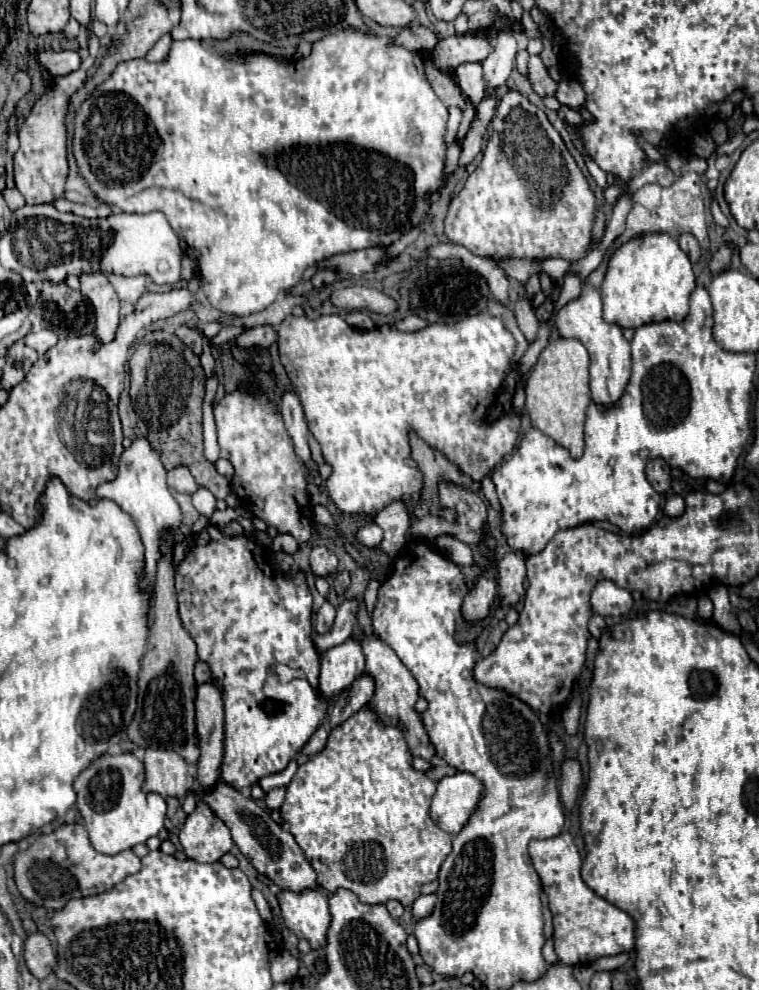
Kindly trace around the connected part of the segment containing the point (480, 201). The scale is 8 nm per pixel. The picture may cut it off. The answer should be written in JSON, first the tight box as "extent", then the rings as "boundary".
{"extent":[444,91,598,263],"boundary":[[[508,91],[496,107],[492,135],[488,137],[482,163],[468,175],[462,191],[450,201],[444,235],[478,257],[528,257],[540,261],[548,257],[564,257],[574,263],[582,259],[590,247],[590,231],[596,209],[598,201],[594,193],[548,117],[522,93]]]}

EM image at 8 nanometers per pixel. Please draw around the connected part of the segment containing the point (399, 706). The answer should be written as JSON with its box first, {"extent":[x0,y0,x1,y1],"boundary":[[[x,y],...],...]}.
{"extent":[352,629,434,759],"boundary":[[[356,629],[352,639],[356,639],[362,647],[362,653],[366,657],[366,673],[374,679],[376,691],[372,695],[372,699],[368,701],[368,709],[372,709],[380,723],[388,725],[388,727],[396,727],[402,731],[404,741],[408,745],[408,751],[412,757],[422,757],[422,759],[432,759],[434,757],[434,747],[428,741],[428,735],[422,727],[422,719],[420,715],[414,711],[414,703],[418,701],[418,683],[416,679],[410,675],[410,671],[402,665],[402,661],[394,655],[394,651],[378,637],[378,635],[366,635],[362,629]]]}

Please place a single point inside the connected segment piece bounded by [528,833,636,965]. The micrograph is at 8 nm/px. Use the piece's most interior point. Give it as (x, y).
(586, 927)

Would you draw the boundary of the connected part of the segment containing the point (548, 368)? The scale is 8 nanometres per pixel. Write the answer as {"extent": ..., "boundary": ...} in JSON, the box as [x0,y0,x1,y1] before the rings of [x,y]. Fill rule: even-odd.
{"extent":[526,339,588,457],"boundary":[[[578,339],[548,341],[526,379],[526,411],[532,419],[532,427],[550,435],[556,443],[578,457],[584,451],[584,411],[588,403],[588,351]]]}

